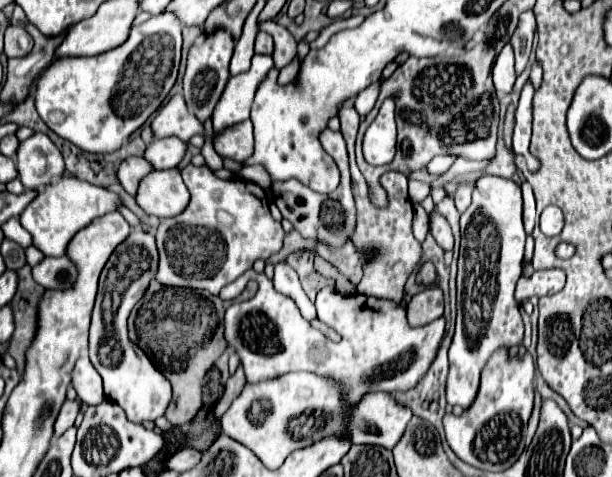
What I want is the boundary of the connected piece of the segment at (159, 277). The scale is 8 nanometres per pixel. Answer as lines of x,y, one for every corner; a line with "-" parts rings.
187,164
181,174
191,200
179,216
159,222
155,234
159,250
155,280
163,286
183,286
219,294
225,284
249,270
257,258
267,260
277,252
283,246
285,232
281,222
271,218
267,194
261,186
241,178
221,180
207,166

